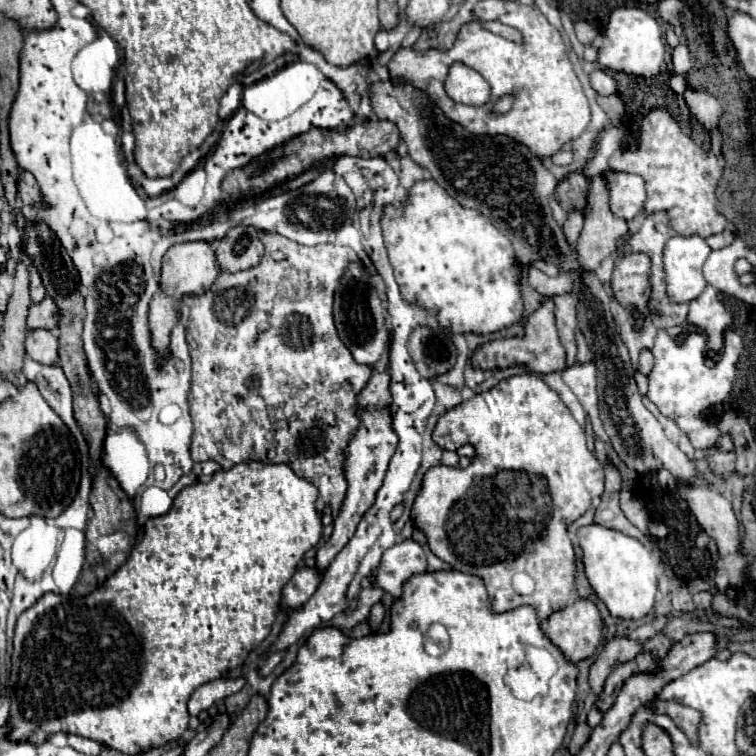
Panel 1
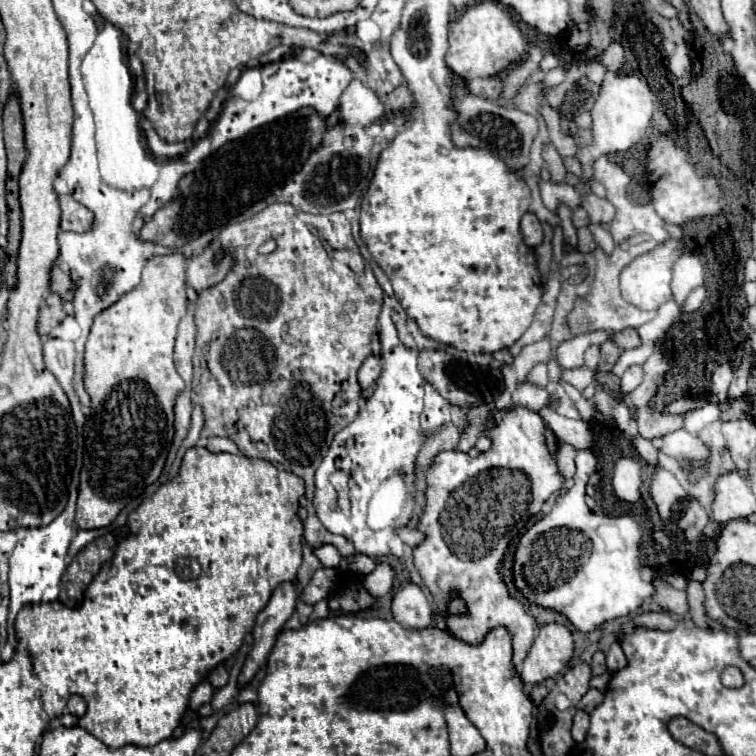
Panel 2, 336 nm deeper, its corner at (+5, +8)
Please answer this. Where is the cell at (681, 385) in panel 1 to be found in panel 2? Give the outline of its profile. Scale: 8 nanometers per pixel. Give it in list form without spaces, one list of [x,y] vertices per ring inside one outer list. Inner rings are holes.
[[[633,365],[621,375],[621,393],[631,393],[641,383],[641,367]]]

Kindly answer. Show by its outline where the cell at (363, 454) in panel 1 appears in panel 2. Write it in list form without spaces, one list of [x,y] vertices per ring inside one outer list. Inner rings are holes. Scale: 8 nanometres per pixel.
[[[323,545],[323,547],[315,549],[315,555],[319,557],[323,567],[339,567],[341,555],[339,555],[339,551],[333,545]]]

